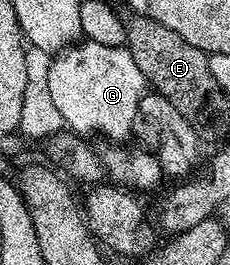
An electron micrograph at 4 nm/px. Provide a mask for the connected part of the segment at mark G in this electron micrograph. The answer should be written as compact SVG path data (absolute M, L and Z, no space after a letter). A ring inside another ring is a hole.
M85 40L58 53L50 64L51 97L64 125L75 134L127 137L133 130L133 121L138 121L140 102L146 93L143 72L139 72L139 64L135 64L125 46L108 47Z

